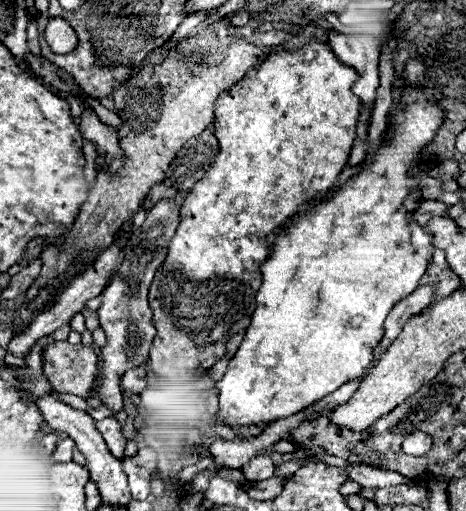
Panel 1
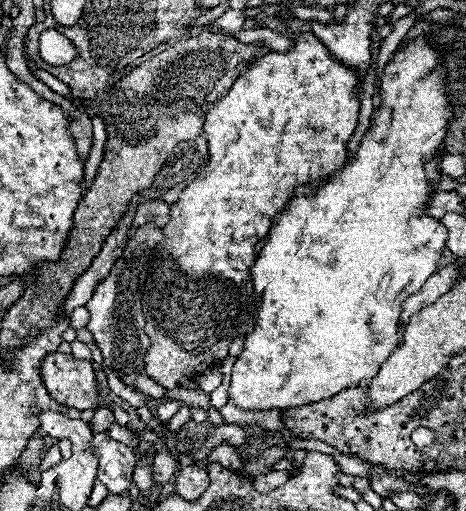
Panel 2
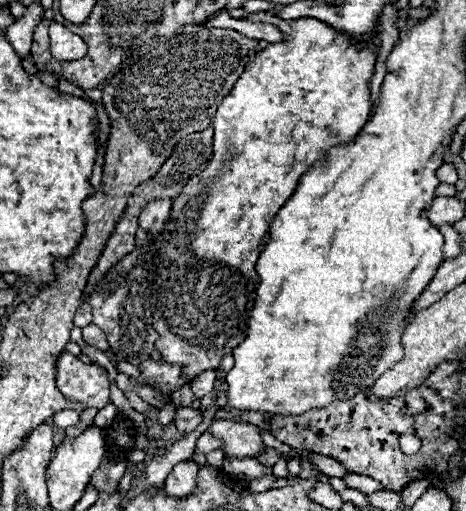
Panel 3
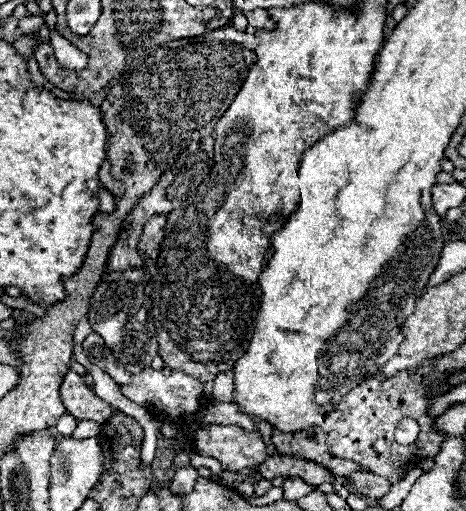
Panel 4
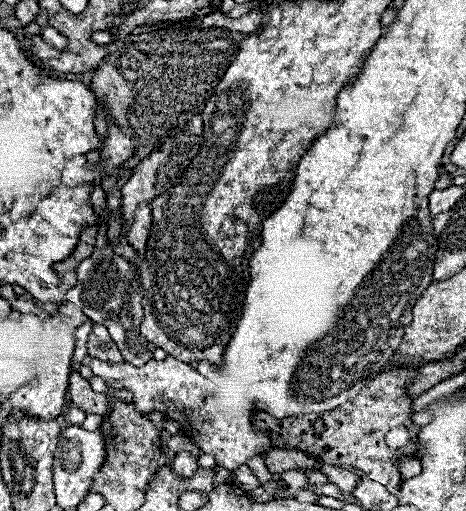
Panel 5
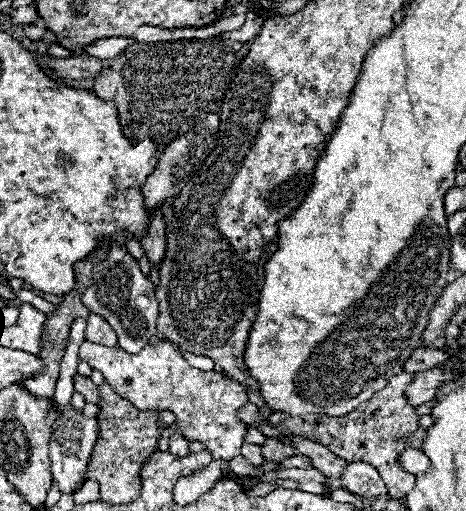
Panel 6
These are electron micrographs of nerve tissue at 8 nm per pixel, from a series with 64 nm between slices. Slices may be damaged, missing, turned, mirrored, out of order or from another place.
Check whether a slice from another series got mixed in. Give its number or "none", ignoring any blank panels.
none

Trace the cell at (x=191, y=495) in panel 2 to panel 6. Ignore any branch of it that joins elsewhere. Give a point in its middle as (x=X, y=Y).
(x=179, y=447)

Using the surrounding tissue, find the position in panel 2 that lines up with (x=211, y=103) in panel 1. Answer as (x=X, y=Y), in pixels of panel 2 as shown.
(x=203, y=110)

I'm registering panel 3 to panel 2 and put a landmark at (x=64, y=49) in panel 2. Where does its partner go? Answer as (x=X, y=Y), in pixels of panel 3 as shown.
(x=72, y=42)

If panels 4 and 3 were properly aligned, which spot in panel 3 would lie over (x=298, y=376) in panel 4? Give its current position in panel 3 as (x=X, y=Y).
(x=295, y=365)

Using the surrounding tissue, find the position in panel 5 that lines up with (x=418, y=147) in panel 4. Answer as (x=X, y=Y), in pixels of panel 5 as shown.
(x=412, y=153)

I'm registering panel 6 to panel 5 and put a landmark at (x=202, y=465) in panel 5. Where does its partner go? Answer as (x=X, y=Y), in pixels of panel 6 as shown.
(x=200, y=454)

